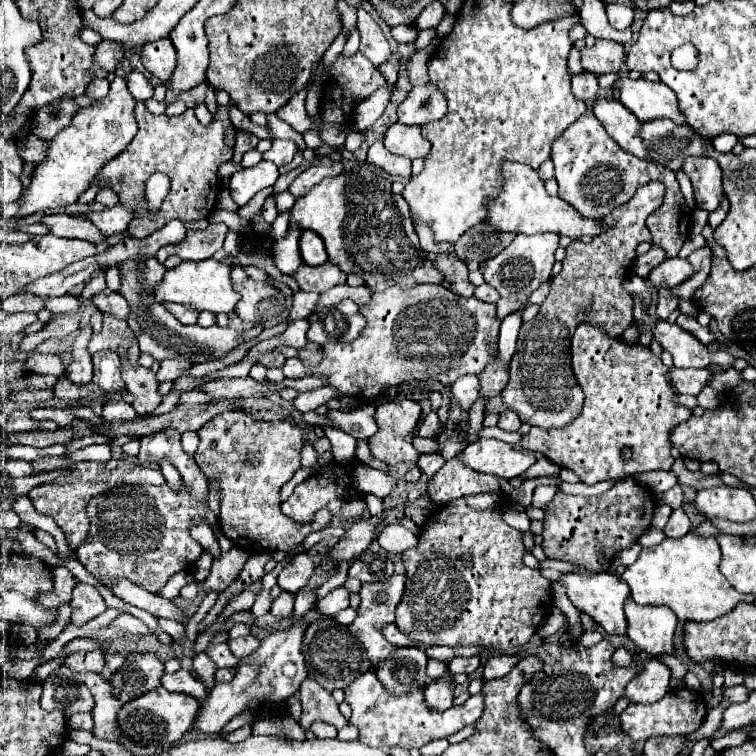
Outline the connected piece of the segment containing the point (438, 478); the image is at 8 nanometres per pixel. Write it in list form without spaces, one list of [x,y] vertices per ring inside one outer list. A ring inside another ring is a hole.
[[[459,456],[447,460],[443,468],[429,478],[429,496],[433,502],[453,502],[463,496],[481,494],[481,492],[493,492],[499,488],[497,476],[491,474],[479,474],[465,464],[461,464]]]

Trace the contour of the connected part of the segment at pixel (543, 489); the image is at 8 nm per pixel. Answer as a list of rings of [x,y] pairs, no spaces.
[[[537,486],[537,488],[535,488],[535,494],[533,494],[531,506],[535,506],[535,508],[545,508],[545,506],[553,500],[555,492],[557,492],[555,486]]]

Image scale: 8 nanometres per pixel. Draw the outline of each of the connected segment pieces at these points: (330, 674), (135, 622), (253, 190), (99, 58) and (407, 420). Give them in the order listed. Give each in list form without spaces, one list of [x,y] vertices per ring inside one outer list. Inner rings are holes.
[[[329,618],[309,624],[303,636],[303,656],[307,662],[309,676],[315,678],[327,692],[333,692],[337,688],[347,688],[357,676],[371,670],[371,662],[367,660],[367,654],[363,652],[359,640],[351,636],[347,626],[337,624],[335,620]]]
[[[119,614],[113,620],[113,628],[123,630],[123,632],[139,632],[139,634],[147,634],[149,632],[149,628],[139,618],[131,616],[131,614]]]
[[[261,160],[257,166],[241,168],[229,180],[229,190],[237,206],[245,206],[259,190],[273,186],[279,178],[279,170],[275,164]]]
[[[103,40],[97,44],[95,52],[95,68],[93,68],[93,78],[105,78],[107,72],[113,72],[117,62],[123,58],[123,44]]]
[[[405,400],[401,404],[381,404],[375,410],[375,422],[379,432],[367,440],[373,458],[399,464],[399,462],[417,462],[419,452],[413,448],[412,440],[415,426],[421,416],[419,402]]]

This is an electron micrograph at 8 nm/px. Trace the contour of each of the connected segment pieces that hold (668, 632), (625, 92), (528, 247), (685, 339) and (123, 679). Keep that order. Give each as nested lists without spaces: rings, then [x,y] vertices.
[[[631,598],[625,600],[627,636],[635,646],[651,656],[673,654],[673,634],[677,618],[669,608],[643,608]]]
[[[619,78],[615,86],[621,90],[623,106],[629,108],[639,120],[671,118],[675,124],[687,124],[683,112],[679,110],[675,92],[667,84],[649,82],[643,78]]]
[[[517,234],[515,240],[503,252],[499,252],[495,258],[485,260],[479,266],[481,274],[485,276],[485,282],[491,284],[501,296],[501,300],[497,302],[499,318],[505,318],[515,310],[521,310],[527,304],[527,298],[531,296],[531,292],[551,278],[551,268],[555,264],[557,248],[559,248],[557,234],[535,234],[535,236]]]
[[[659,320],[655,326],[651,326],[651,334],[653,340],[657,340],[661,348],[673,356],[677,368],[707,368],[711,362],[719,364],[721,368],[731,368],[735,362],[735,358],[725,350],[711,354],[707,346],[701,344],[693,334],[665,320]]]
[[[133,652],[127,654],[125,664],[111,674],[109,682],[113,686],[111,694],[121,702],[131,702],[145,692],[159,686],[163,676],[163,662],[157,654],[151,652]]]

